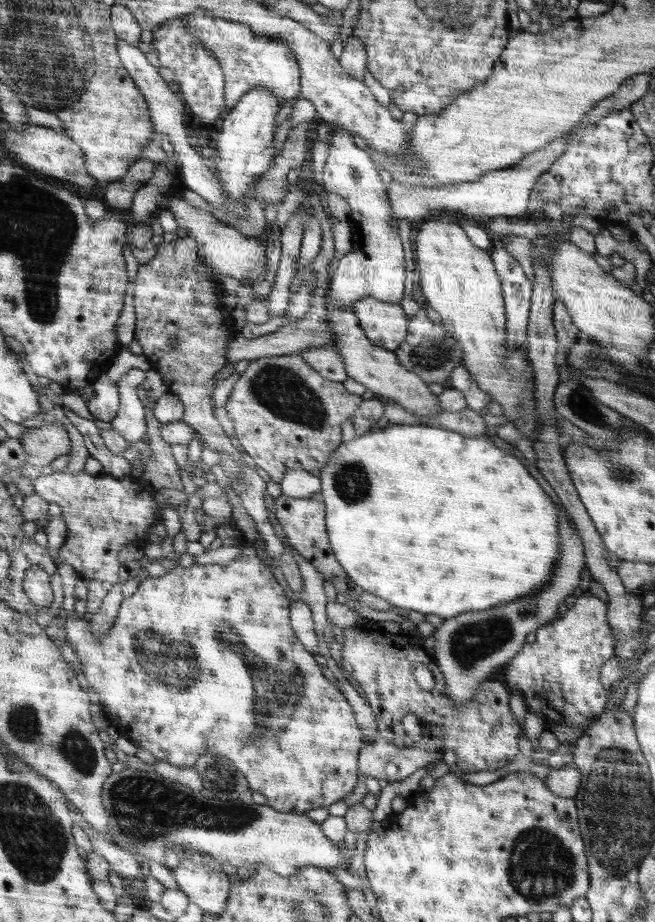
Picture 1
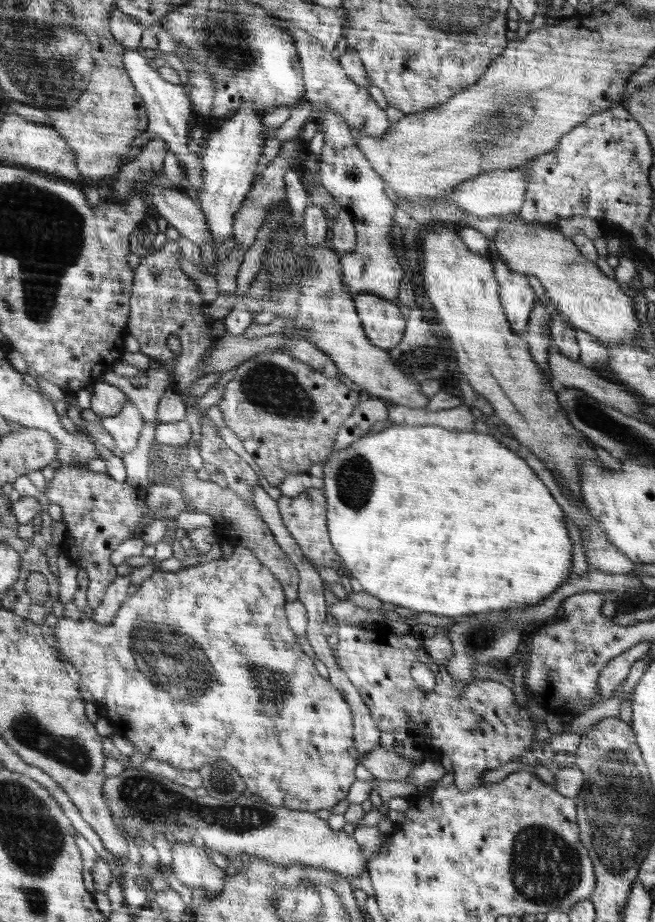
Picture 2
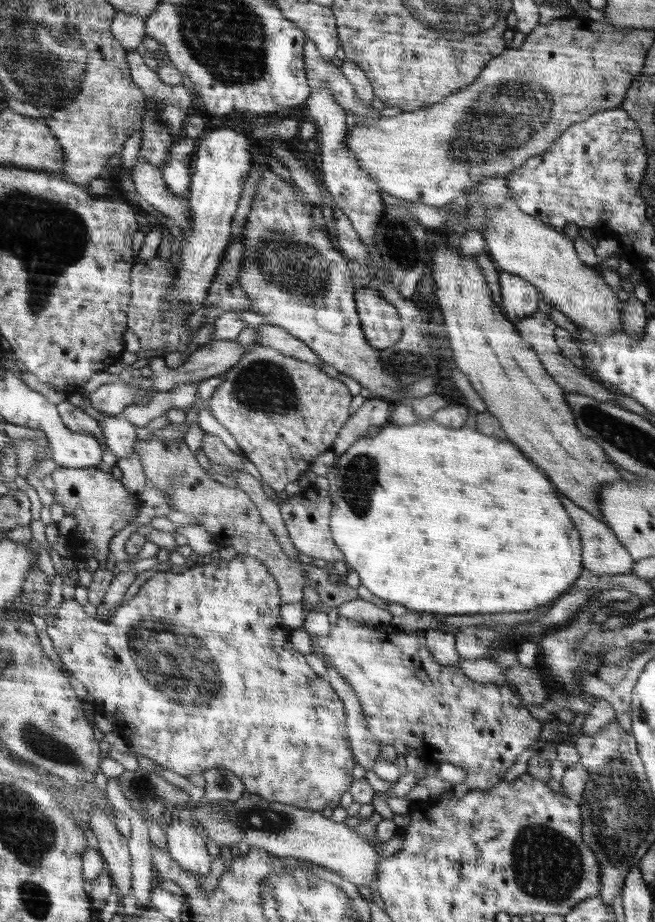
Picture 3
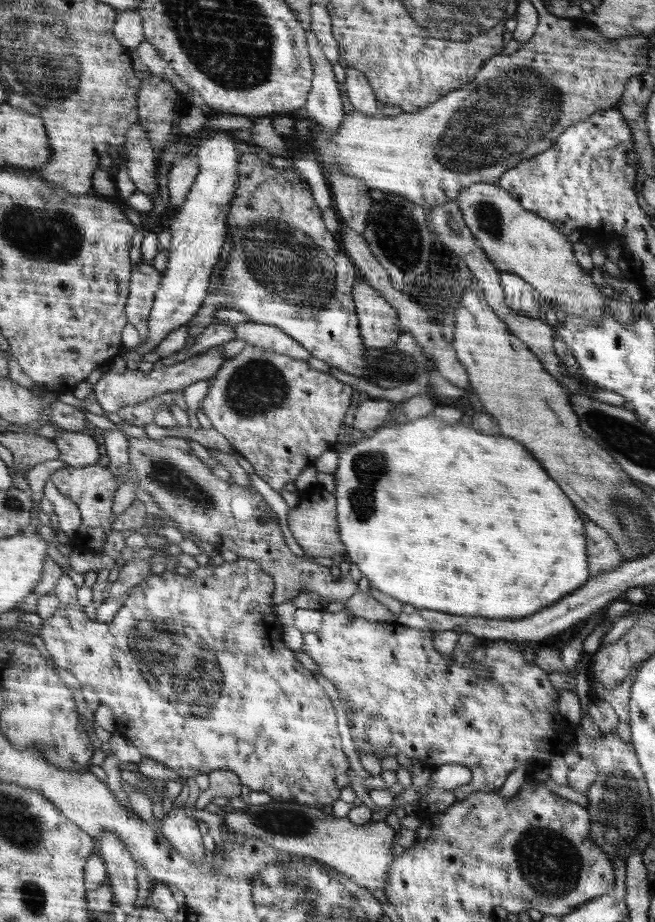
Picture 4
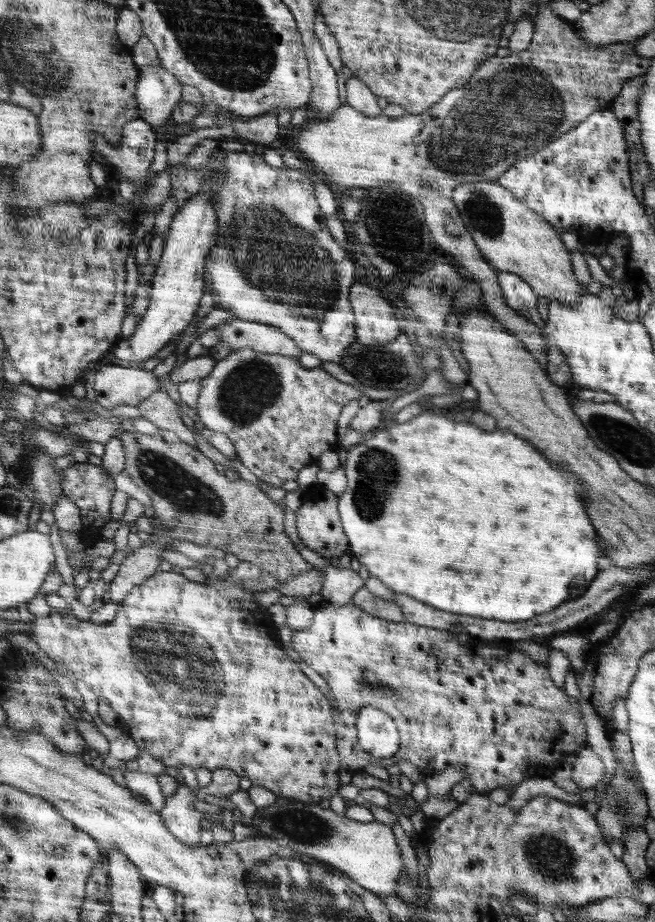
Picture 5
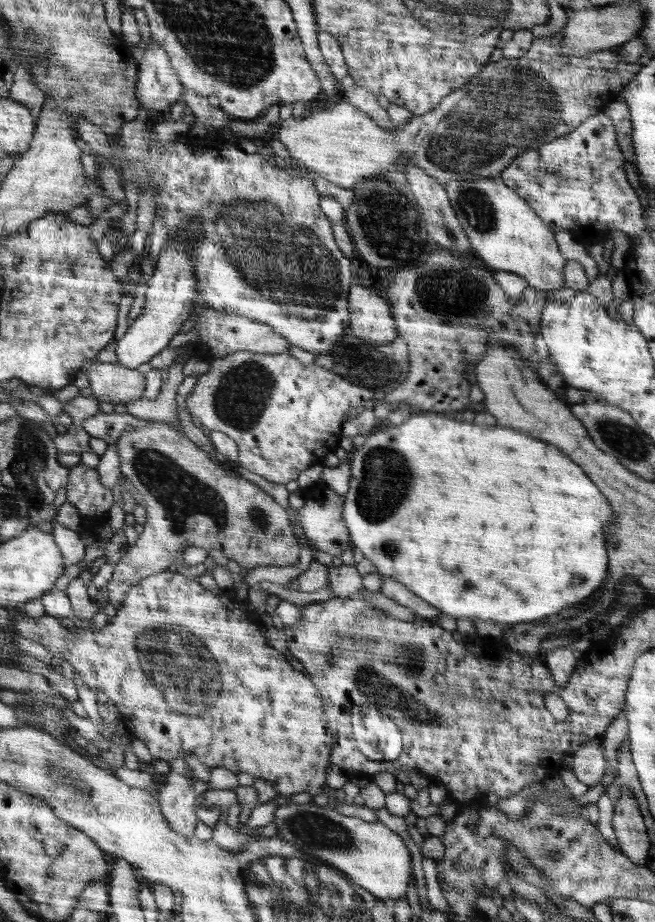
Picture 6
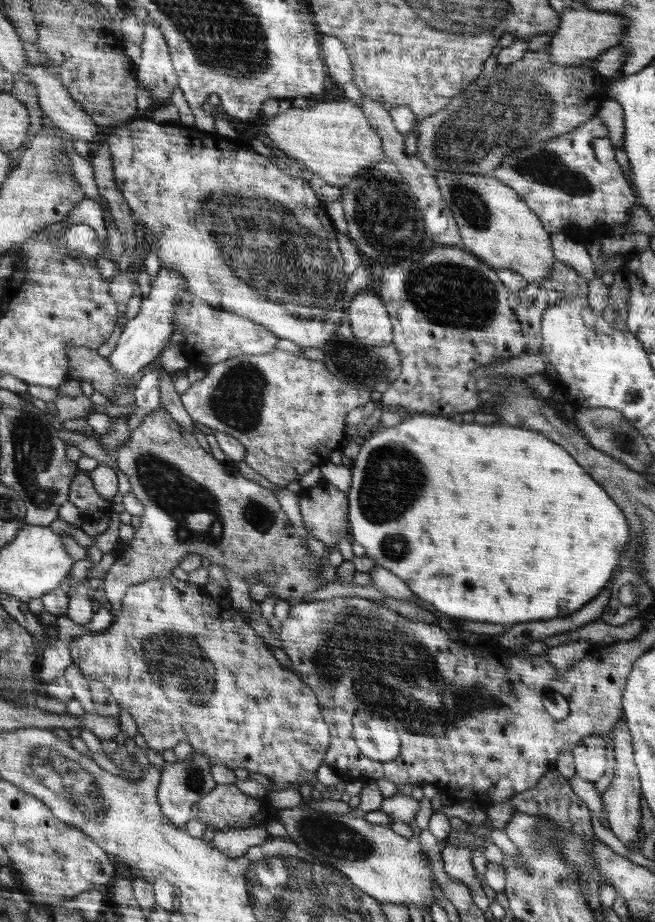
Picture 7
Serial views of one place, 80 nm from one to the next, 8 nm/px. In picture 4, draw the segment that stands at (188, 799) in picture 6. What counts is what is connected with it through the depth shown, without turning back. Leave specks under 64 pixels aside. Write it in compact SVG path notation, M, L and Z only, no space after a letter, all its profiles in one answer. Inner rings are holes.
M186 807L172 810L161 821L161 832L164 833L181 856L201 862L207 854L204 836L198 830L197 820L185 814Z

